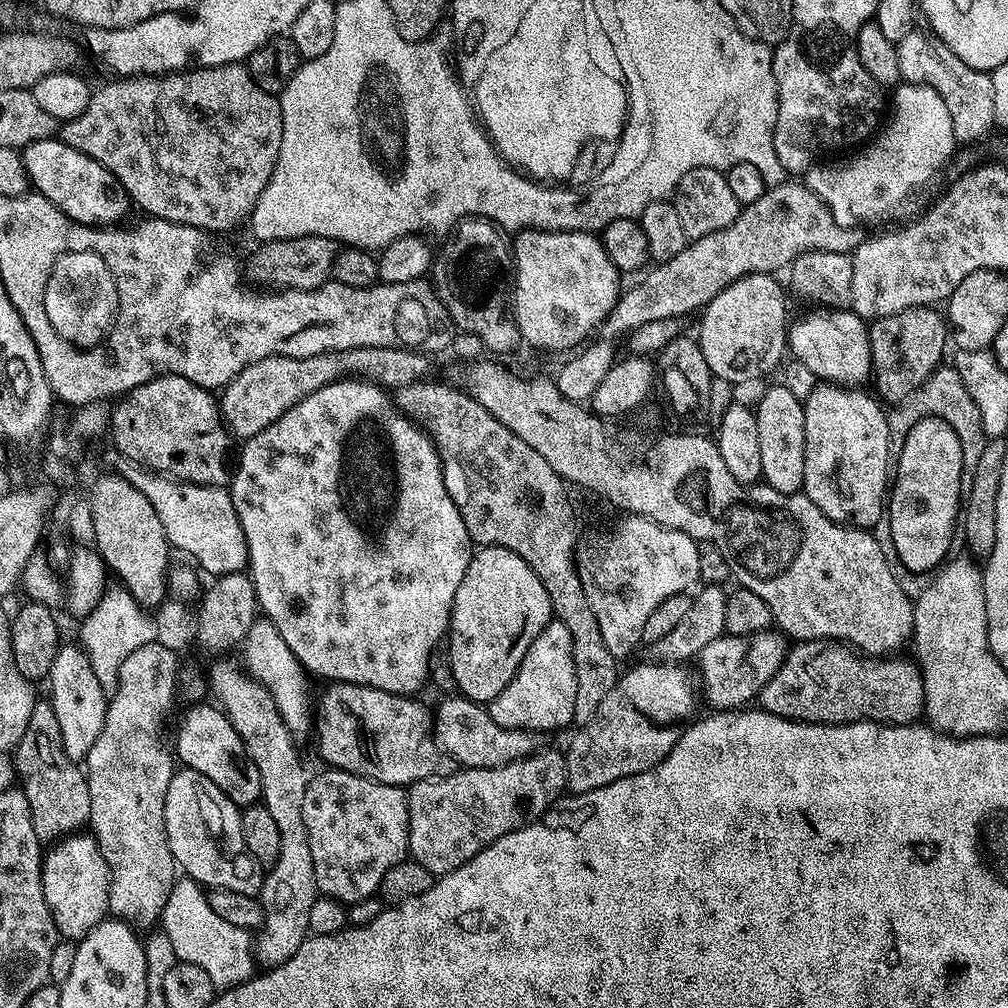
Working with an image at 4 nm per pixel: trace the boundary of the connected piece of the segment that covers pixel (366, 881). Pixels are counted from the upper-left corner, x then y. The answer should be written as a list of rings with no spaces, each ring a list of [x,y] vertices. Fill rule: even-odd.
[[[329,767],[324,771],[328,772],[320,772],[317,776],[315,773],[308,781],[306,798],[302,798],[302,822],[306,822],[306,834],[310,838],[317,889],[325,897],[332,897],[347,906],[377,895],[382,878],[386,878],[386,870],[409,855],[408,798],[405,789],[394,784],[383,784],[369,776],[350,774],[340,768]]]

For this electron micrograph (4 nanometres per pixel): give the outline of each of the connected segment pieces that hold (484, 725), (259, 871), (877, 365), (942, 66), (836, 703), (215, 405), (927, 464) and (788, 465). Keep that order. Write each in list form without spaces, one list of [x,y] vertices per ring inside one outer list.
[[[448,694],[443,699],[436,710],[434,708],[434,735],[438,746],[457,765],[466,768],[497,768],[526,758],[537,751],[537,733],[498,726],[498,722],[490,718],[485,705],[475,704],[465,696]]]
[[[181,767],[173,771],[170,778],[170,790],[166,790],[166,838],[176,859],[176,867],[187,879],[196,881],[205,889],[221,888],[222,890],[238,890],[238,894],[250,894],[259,897],[266,869],[250,854],[250,846],[246,846],[246,838],[242,838],[241,809],[206,774],[198,774],[198,770]]]
[[[932,306],[907,308],[898,314],[883,316],[868,324],[870,358],[872,359],[871,383],[876,383],[875,395],[885,405],[893,406],[907,398],[920,384],[941,367],[944,343],[950,340],[950,329],[945,317]]]
[[[914,30],[895,44],[901,81],[938,90],[942,102],[946,102],[946,110],[950,110],[954,138],[961,145],[971,145],[971,140],[982,139],[991,130],[992,124],[997,123],[991,75],[966,66],[966,62],[962,62],[962,58],[958,58],[954,50],[947,48],[935,35],[924,32]]]
[[[802,640],[799,641],[785,656],[778,674],[774,674],[758,697],[759,707],[770,714],[778,714],[787,720],[805,720],[811,724],[849,724],[855,720],[876,720],[879,724],[911,724],[919,721],[924,716],[924,676],[920,672],[919,663],[908,660],[896,660],[900,658],[877,658],[865,656],[857,649],[839,640]]]
[[[156,376],[150,382],[142,386],[133,388],[119,401],[117,408],[113,407],[110,412],[110,437],[114,443],[115,451],[121,452],[126,459],[134,464],[139,464],[145,468],[150,468],[154,472],[165,473],[177,480],[186,480],[190,484],[218,484],[227,485],[230,480],[230,460],[228,464],[228,440],[229,433],[226,431],[226,425],[220,415],[220,406],[217,397],[209,389],[198,386],[181,376]]]
[[[934,416],[924,417],[924,418],[922,418],[921,421],[918,421],[915,426],[913,426],[913,428],[910,430],[910,432],[908,434],[906,434],[904,444],[901,446],[900,457],[898,458],[897,464],[894,467],[894,479],[891,481],[891,484],[890,484],[890,495],[887,497],[887,500],[886,500],[886,524],[887,524],[887,520],[888,520],[888,532],[890,535],[892,535],[892,548],[893,549],[891,548],[891,551],[894,553],[894,556],[895,556],[894,551],[896,551],[896,556],[898,559],[900,559],[901,565],[899,564],[899,567],[901,569],[903,569],[902,567],[904,567],[904,568],[909,568],[909,570],[912,572],[928,572],[929,571],[928,573],[931,573],[933,570],[939,569],[941,567],[941,565],[943,565],[945,563],[945,561],[947,561],[949,559],[950,553],[948,553],[948,551],[950,551],[952,548],[952,535],[954,535],[955,532],[957,535],[958,517],[961,515],[961,512],[962,512],[962,501],[961,501],[960,494],[959,494],[959,480],[962,478],[962,470],[963,470],[962,445],[959,442],[958,434],[956,434],[954,432],[954,430],[951,429],[950,425],[948,425],[947,422],[945,422],[944,420],[940,420],[938,417],[934,417]]]
[[[783,382],[772,384],[754,404],[756,421],[758,422],[758,447],[762,453],[763,483],[769,484],[782,494],[801,491],[804,487],[804,451],[806,450],[806,434],[804,433],[804,405],[790,390],[786,390]]]

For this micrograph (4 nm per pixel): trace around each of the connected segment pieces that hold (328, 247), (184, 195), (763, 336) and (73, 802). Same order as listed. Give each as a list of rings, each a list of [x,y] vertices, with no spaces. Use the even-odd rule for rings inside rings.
[[[303,236],[293,240],[269,240],[261,243],[259,247],[260,249],[249,258],[248,264],[246,260],[247,279],[257,285],[267,286],[272,290],[314,290],[332,280],[332,267],[338,251],[335,240],[321,236]]]
[[[243,63],[223,64],[213,68],[193,68],[174,72],[167,76],[145,76],[132,78],[127,82],[108,83],[112,84],[104,84],[100,89],[97,87],[93,91],[90,106],[86,106],[86,110],[82,110],[82,114],[78,118],[63,121],[58,136],[66,146],[94,158],[94,162],[98,162],[103,168],[110,170],[114,174],[114,178],[118,178],[118,182],[126,190],[129,201],[135,207],[137,204],[149,217],[199,228],[205,234],[228,232],[243,216],[244,219],[251,217],[258,198],[266,190],[276,169],[278,154],[282,146],[282,110],[279,99],[273,93],[262,90],[262,86],[258,86],[258,82],[254,82],[254,78]]]
[[[755,272],[735,280],[699,313],[698,343],[702,357],[717,381],[744,384],[781,367],[788,347],[788,300],[775,275]]]
[[[37,699],[34,710],[30,714],[30,722],[26,722],[26,734],[17,742],[14,749],[14,763],[19,783],[26,794],[26,802],[30,802],[30,818],[34,822],[34,834],[42,842],[63,840],[81,831],[90,818],[90,786],[85,769],[77,761],[66,754],[62,746],[62,730],[58,726],[58,718],[54,714],[51,703],[47,699]]]

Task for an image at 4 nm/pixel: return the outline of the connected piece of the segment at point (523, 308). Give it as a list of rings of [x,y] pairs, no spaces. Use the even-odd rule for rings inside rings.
[[[526,228],[515,236],[510,244],[514,261],[510,311],[521,341],[536,348],[575,349],[599,329],[616,305],[622,274],[610,262],[599,235]]]

